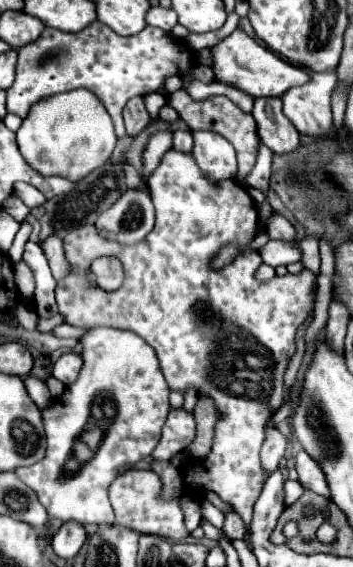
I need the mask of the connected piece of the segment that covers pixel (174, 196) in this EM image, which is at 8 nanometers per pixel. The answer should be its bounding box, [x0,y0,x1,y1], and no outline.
[57,151,313,523]

